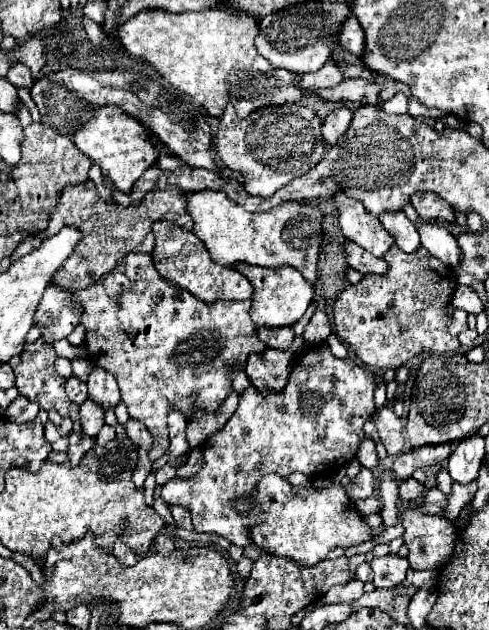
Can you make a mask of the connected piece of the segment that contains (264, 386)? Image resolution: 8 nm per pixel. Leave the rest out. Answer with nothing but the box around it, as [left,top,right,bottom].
[247,335,304,396]

